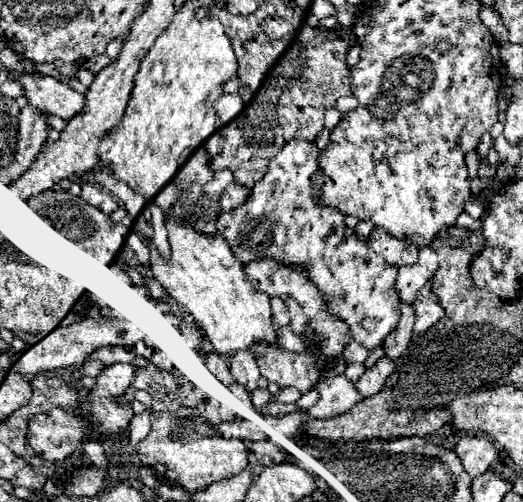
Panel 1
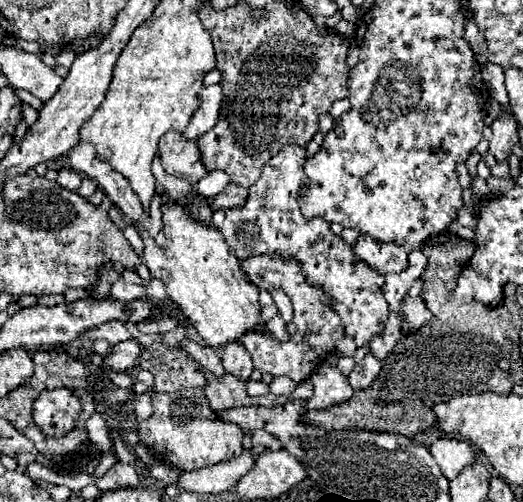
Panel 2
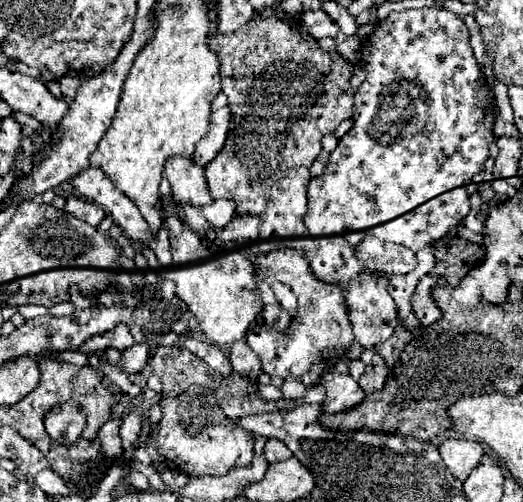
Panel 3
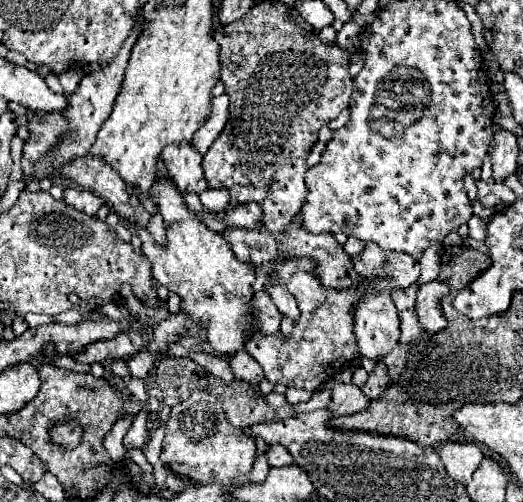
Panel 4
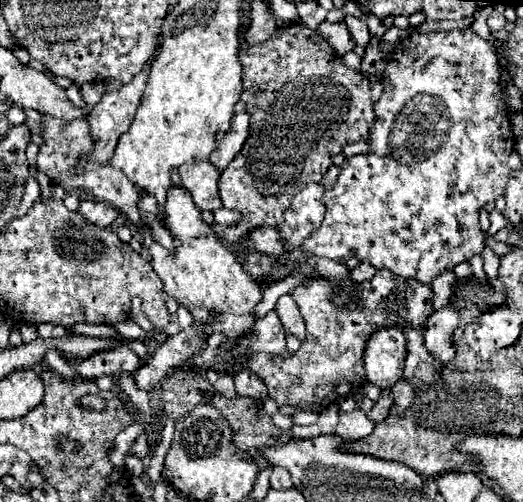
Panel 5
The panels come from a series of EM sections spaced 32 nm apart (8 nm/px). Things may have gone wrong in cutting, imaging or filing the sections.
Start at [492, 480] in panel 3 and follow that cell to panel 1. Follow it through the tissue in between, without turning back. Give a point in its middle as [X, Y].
[487, 489]

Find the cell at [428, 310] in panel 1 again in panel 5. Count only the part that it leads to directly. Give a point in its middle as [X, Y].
[438, 332]

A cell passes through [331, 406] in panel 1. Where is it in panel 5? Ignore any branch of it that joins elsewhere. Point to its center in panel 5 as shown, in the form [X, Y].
[353, 427]

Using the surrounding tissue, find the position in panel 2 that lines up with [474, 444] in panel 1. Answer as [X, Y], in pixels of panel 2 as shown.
[452, 449]

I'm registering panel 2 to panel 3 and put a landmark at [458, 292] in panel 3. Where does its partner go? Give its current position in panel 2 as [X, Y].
[452, 293]

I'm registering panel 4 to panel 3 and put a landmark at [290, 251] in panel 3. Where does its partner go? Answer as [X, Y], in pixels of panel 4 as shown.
[293, 264]

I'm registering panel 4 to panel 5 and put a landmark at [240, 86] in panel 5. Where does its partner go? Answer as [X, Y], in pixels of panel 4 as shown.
[219, 66]

